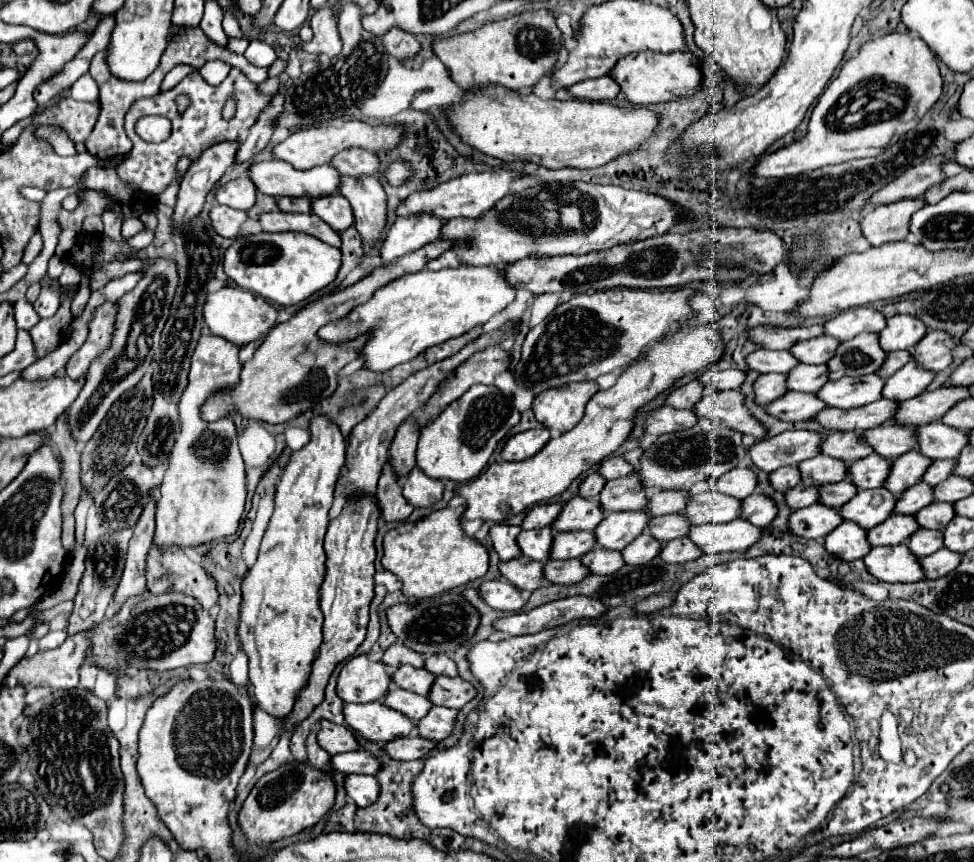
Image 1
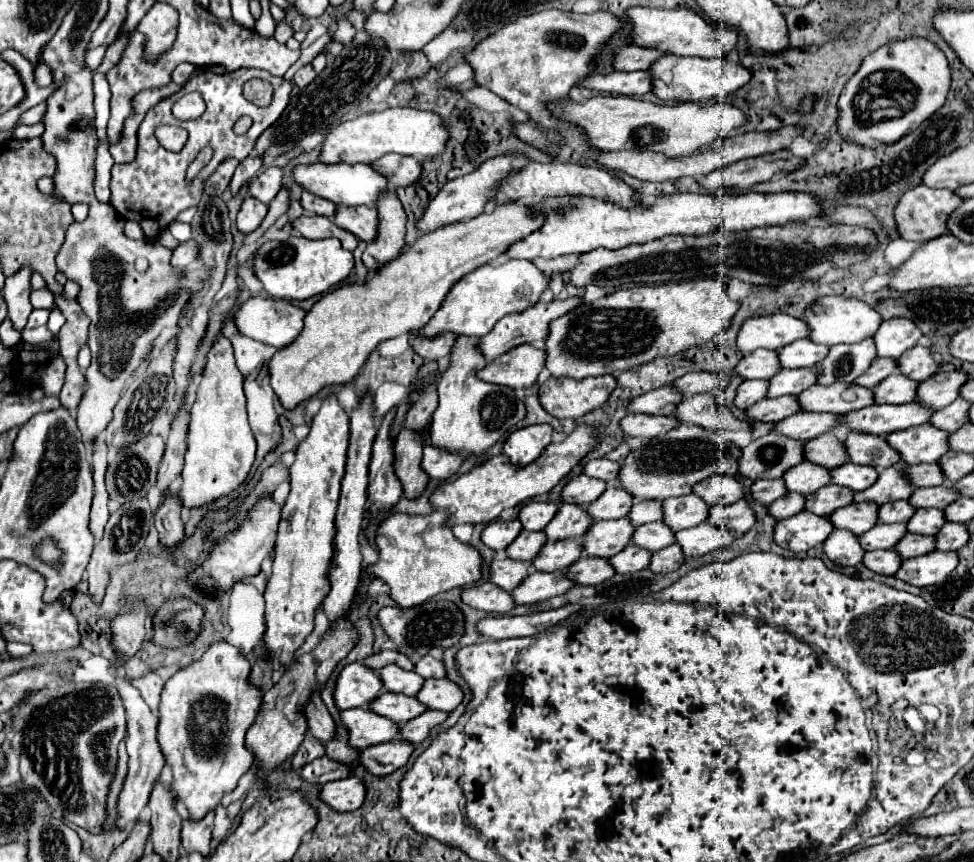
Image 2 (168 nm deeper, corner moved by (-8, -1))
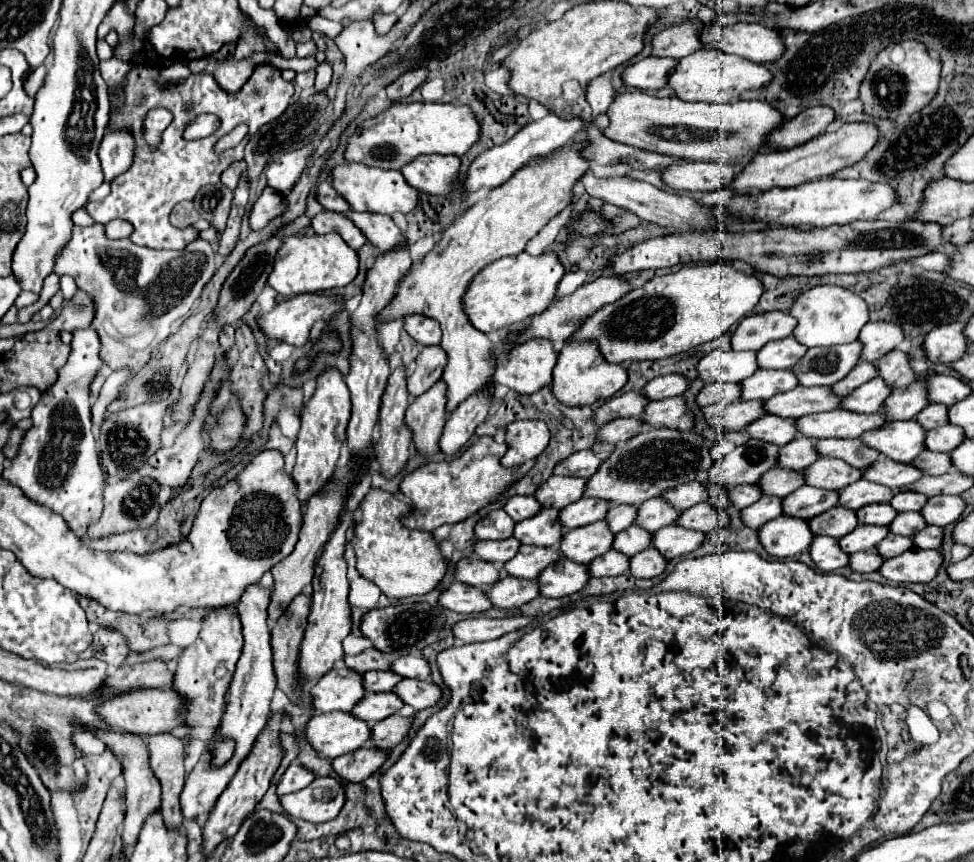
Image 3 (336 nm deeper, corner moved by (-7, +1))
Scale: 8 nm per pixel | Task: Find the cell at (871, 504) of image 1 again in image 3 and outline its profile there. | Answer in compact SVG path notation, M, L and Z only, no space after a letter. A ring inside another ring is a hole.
M833 506L831 510L815 516L809 520L809 528L813 536L831 536L831 538L841 538L847 532L857 528L855 522L855 512L851 510L843 510L841 506Z

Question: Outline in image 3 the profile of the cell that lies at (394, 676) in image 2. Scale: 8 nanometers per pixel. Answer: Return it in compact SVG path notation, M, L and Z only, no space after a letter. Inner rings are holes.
M371 670L363 674L363 688L365 692L391 692L391 688L403 678L399 674L391 674L391 670Z

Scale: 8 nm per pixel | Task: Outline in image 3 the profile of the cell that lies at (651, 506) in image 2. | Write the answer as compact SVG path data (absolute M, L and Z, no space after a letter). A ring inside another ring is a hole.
M611 504L607 514L605 514L605 522L609 526L609 530L613 534L617 534L619 530L625 530L627 526L633 524L635 520L635 506L617 506L617 504Z

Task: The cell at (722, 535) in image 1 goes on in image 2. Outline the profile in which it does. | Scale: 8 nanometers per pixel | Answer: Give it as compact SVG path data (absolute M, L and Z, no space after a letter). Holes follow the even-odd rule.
M700 524L696 528L686 528L676 532L676 542L682 546L682 552L690 558L690 556L704 556L708 552L714 552L722 546L732 546L734 540L738 538L738 534L726 530L726 528L718 528L714 524Z

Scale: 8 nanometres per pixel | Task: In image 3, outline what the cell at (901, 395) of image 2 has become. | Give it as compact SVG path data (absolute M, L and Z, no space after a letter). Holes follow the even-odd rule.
M873 378L845 396L843 402L839 402L839 408L857 414L875 414L883 408L883 398L887 398L889 392L889 386L881 378Z

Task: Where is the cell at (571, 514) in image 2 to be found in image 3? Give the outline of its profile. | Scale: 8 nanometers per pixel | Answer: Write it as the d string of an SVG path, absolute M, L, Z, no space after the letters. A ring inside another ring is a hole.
M539 510L539 514L517 522L513 536L521 544L555 548L559 546L559 538L563 536L563 528L559 526L557 516L557 510Z

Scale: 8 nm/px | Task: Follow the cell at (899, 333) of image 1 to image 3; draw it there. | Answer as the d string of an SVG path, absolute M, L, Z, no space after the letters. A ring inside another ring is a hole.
M867 322L859 334L859 342L863 344L861 362L875 362L883 354L891 352L903 340L903 330L893 322Z

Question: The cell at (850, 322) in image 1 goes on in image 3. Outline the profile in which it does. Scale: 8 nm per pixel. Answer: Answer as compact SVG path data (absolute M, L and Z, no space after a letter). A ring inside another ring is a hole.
M829 284L815 286L805 294L801 294L791 306L789 314L797 320L797 326L793 330L795 340L807 348L853 342L857 340L859 330L869 322L869 310L861 296L857 296L853 290L841 286L829 286Z

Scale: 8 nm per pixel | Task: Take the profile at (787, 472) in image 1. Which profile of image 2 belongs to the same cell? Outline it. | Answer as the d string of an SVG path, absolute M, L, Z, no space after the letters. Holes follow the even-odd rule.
M756 480L756 484L750 488L752 496L762 502L762 504L772 504L774 500L778 500L780 496L784 496L788 492L788 488L784 486L784 480Z

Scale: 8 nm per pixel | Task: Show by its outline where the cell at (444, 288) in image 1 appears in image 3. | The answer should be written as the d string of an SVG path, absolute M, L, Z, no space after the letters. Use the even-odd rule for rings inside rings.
M547 250L539 256L531 256L527 252L519 256L507 256L499 262L487 266L475 276L467 290L465 310L471 318L471 324L481 332L511 328L535 314L541 314L553 300L557 292L557 284L563 278L565 268L555 252Z

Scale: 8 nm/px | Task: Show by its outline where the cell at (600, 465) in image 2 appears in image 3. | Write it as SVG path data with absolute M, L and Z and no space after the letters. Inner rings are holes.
M579 450L579 452L567 456L565 460L561 460L561 462L553 468L553 474L589 478L589 476L595 474L595 470L599 468L599 462L601 462L601 460L593 454L593 450Z

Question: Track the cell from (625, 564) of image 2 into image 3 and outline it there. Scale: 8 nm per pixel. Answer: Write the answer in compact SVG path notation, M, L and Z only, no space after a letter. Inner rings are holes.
M609 550L607 554L591 560L587 564L587 572L591 578L625 574L627 572L627 558L623 558L623 554L615 554L615 550Z

